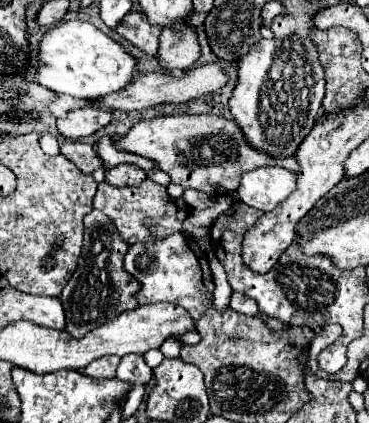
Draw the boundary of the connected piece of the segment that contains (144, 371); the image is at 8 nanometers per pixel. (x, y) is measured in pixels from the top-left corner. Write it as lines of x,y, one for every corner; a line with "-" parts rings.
129,353
129,355
121,357
117,377
123,381
131,381
135,385
133,391
137,393
137,389
145,389
145,383
153,377
153,373
151,373
151,367
145,363
143,355

